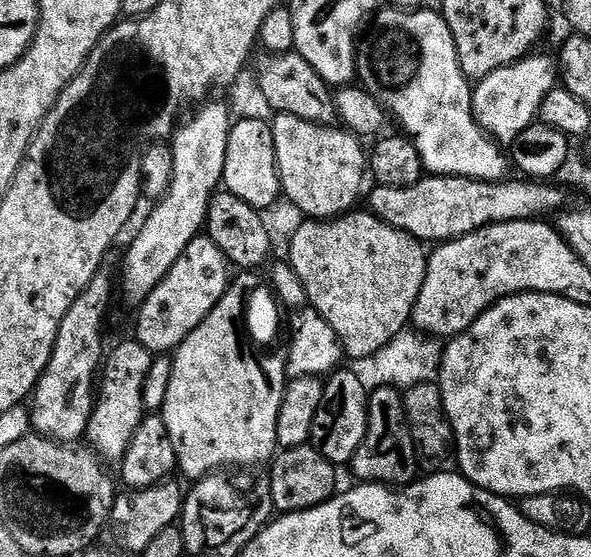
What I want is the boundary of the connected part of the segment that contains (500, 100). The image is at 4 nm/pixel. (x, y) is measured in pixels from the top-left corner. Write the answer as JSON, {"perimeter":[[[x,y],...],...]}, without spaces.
{"perimeter":[[[526,57],[510,67],[499,69],[473,87],[473,115],[486,135],[498,144],[512,145],[538,118],[547,93],[555,86],[555,63],[549,59]]]}

